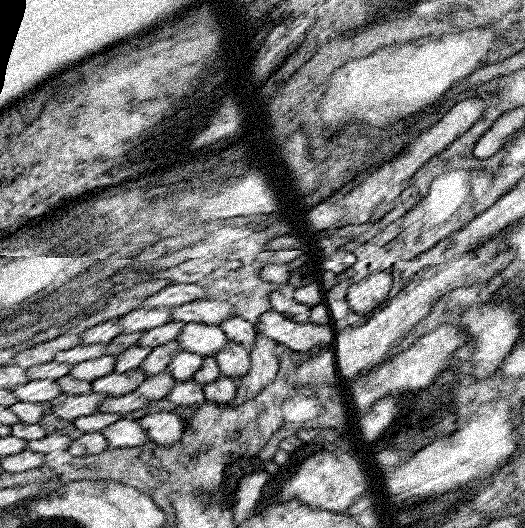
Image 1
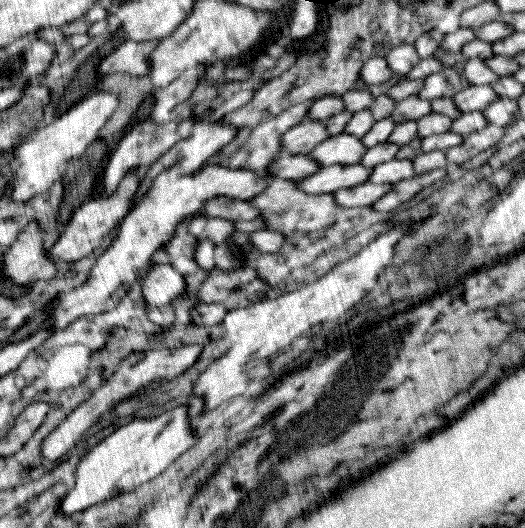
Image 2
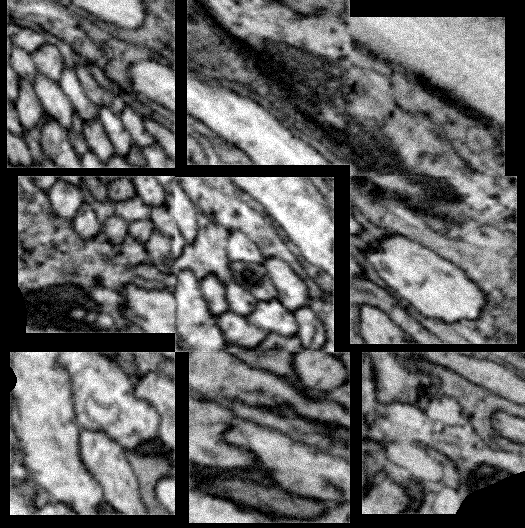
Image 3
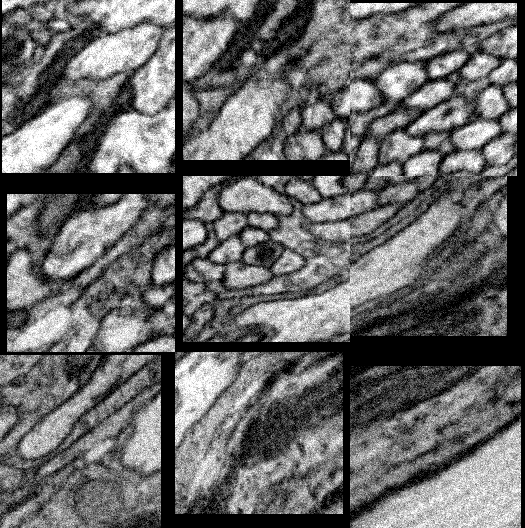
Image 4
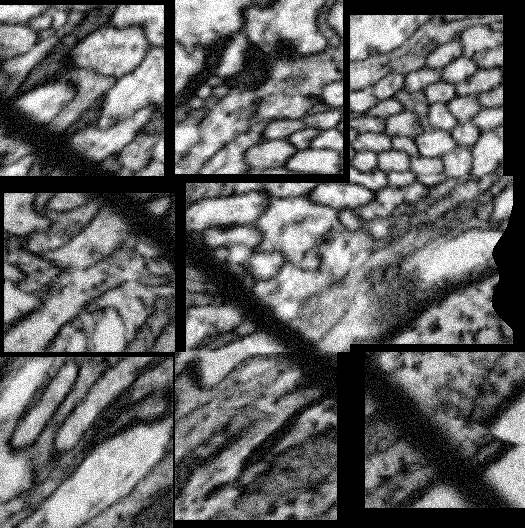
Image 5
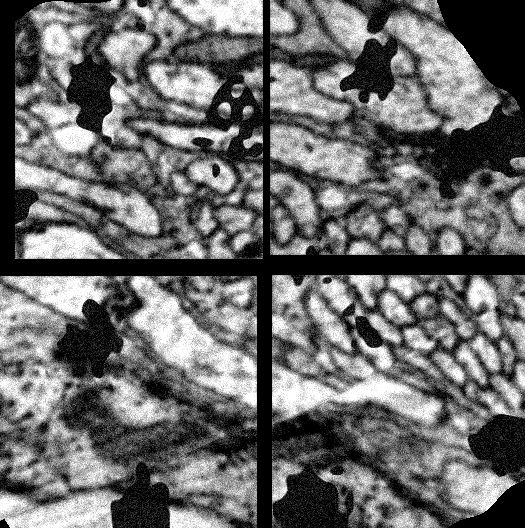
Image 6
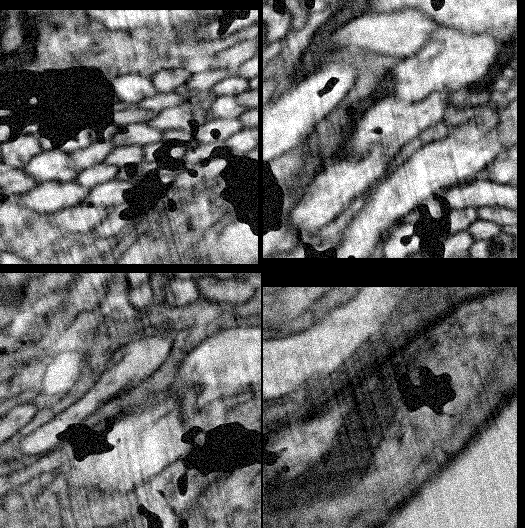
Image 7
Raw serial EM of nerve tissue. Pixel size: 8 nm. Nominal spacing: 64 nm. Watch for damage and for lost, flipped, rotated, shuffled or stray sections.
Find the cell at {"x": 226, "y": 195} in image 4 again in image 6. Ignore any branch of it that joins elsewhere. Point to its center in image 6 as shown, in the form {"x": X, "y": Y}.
{"x": 294, "y": 194}

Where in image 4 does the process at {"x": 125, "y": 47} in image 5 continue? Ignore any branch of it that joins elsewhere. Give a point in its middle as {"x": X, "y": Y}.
{"x": 100, "y": 60}

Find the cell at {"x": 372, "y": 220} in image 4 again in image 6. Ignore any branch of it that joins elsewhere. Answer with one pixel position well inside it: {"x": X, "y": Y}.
{"x": 359, "y": 367}

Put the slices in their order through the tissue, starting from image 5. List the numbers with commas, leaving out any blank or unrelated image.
5, 1, 2, 7, 6, 3, 4

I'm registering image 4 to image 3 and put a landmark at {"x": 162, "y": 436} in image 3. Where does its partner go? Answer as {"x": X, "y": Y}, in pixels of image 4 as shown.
{"x": 134, "y": 113}

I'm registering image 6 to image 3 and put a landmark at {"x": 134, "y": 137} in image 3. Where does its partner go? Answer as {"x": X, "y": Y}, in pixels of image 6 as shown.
{"x": 446, "y": 355}

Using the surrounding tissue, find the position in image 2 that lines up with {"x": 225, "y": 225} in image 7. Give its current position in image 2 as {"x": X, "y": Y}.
{"x": 496, "y": 202}

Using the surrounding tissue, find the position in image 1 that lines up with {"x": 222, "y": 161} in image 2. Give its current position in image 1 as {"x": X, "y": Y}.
{"x": 292, "y": 354}

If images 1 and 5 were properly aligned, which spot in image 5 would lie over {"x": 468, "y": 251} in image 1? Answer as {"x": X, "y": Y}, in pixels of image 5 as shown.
{"x": 68, "y": 287}

